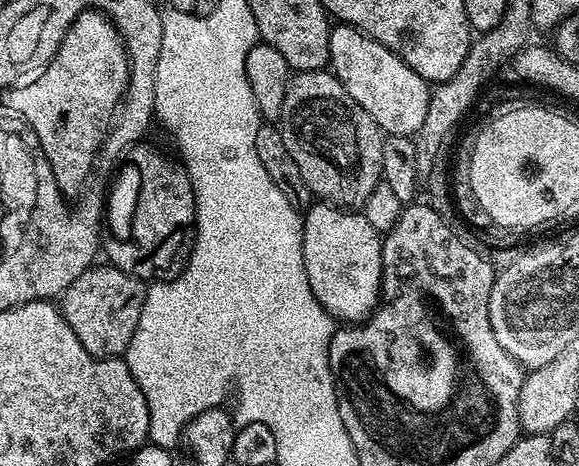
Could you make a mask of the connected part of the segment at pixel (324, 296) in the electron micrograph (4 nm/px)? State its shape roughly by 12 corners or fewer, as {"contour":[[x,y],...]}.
{"contour":[[315,202],[302,252],[316,301],[361,323],[382,293],[383,236]]}

